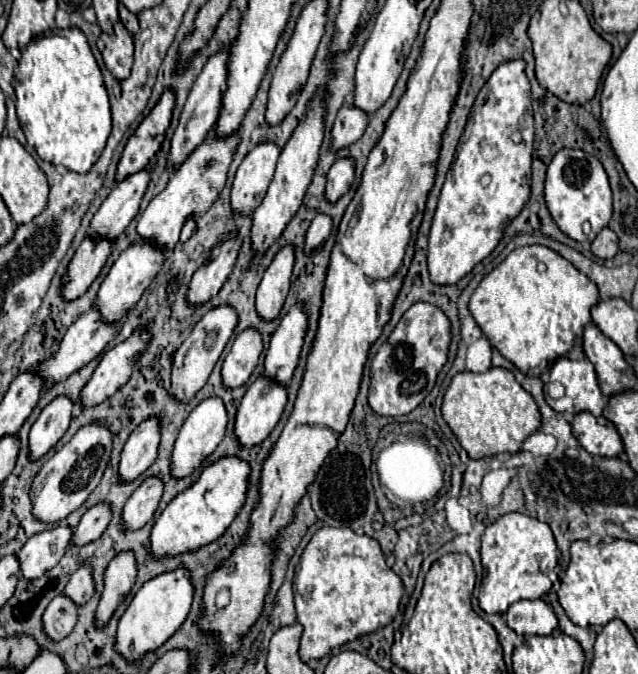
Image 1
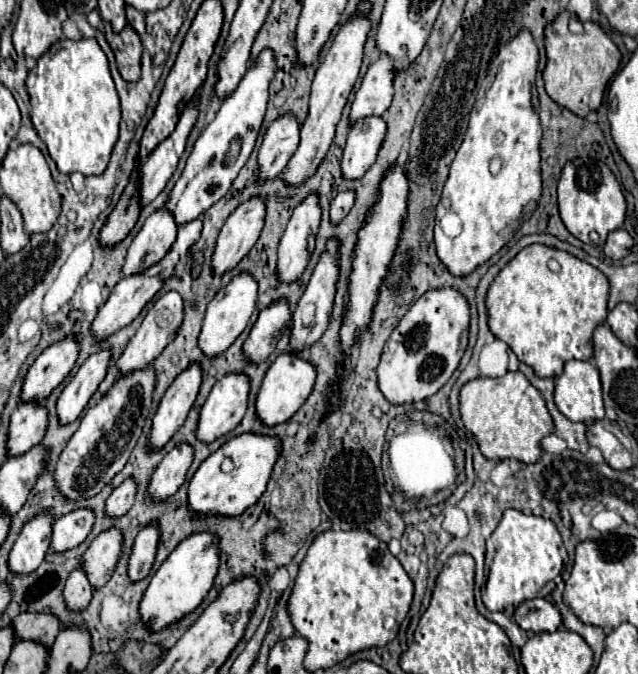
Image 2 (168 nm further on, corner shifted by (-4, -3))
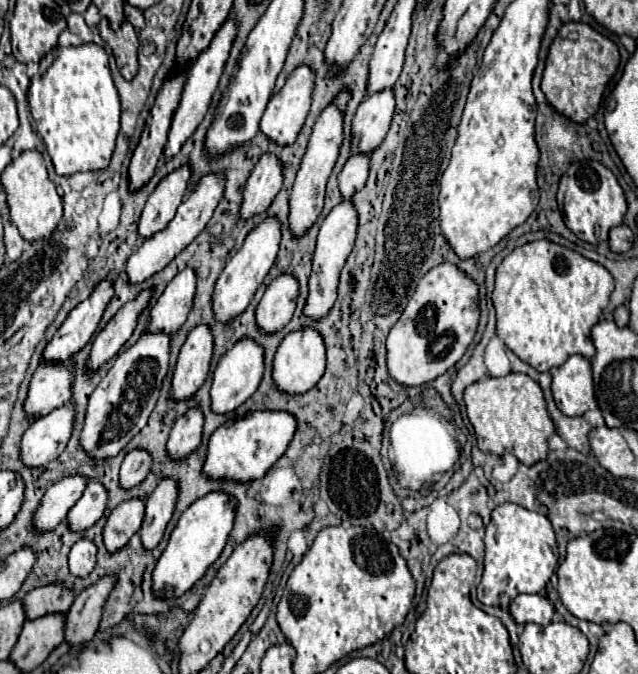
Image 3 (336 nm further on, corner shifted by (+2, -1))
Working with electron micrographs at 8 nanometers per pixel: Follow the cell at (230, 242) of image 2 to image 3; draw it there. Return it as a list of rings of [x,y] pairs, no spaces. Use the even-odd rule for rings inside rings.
[[[265,153],[257,165],[253,167],[245,191],[243,191],[243,205],[241,205],[241,217],[249,219],[257,213],[267,211],[275,195],[279,193],[283,185],[283,173],[281,163],[277,155]]]

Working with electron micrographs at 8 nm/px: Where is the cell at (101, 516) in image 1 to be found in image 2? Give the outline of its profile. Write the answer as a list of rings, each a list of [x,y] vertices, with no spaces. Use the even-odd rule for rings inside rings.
[[[127,479],[119,487],[115,487],[109,499],[105,501],[107,517],[123,517],[131,509],[133,499],[135,499],[135,483]]]

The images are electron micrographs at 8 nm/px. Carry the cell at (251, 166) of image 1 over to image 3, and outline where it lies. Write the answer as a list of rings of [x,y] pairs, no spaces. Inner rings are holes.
[[[299,65],[297,69],[293,69],[293,73],[287,77],[283,89],[279,93],[275,93],[265,109],[265,115],[261,119],[261,131],[275,143],[279,145],[291,145],[295,143],[305,117],[309,113],[311,107],[311,95],[313,95],[313,87],[315,87],[315,73],[309,65]]]

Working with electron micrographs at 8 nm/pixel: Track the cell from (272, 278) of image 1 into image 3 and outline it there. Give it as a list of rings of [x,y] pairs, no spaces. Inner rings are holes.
[[[341,91],[337,93],[329,105],[319,113],[315,125],[313,125],[313,133],[309,137],[307,143],[307,151],[303,155],[295,185],[293,185],[293,193],[291,193],[291,213],[289,213],[289,227],[295,235],[303,235],[321,215],[323,209],[323,197],[325,197],[325,185],[327,179],[333,171],[333,165],[339,157],[339,149],[343,143],[343,115],[345,115],[345,107],[351,99],[351,91]]]

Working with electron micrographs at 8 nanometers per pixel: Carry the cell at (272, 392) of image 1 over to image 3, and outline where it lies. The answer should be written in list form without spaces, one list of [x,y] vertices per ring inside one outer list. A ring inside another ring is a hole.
[[[311,327],[291,331],[277,349],[273,361],[273,381],[275,387],[285,393],[305,393],[319,383],[321,375],[325,373],[325,367],[327,367],[327,359],[325,359],[325,343],[321,333],[317,333]]]

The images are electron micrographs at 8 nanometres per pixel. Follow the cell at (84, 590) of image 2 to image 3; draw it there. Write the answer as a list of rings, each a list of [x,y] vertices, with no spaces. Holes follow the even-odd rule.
[[[83,537],[83,539],[79,539],[71,547],[71,553],[69,553],[69,569],[77,577],[87,577],[93,571],[95,561],[97,561],[97,545],[91,539]]]

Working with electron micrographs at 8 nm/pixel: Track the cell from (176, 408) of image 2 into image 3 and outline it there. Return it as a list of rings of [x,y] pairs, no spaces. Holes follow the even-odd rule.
[[[197,325],[185,345],[181,347],[175,373],[173,373],[173,385],[171,385],[171,397],[173,399],[191,399],[195,391],[205,383],[209,365],[213,357],[213,333],[209,325]]]

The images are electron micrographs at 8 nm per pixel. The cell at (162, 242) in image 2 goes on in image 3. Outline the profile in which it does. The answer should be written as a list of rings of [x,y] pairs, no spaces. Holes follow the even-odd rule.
[[[181,165],[179,169],[165,175],[165,179],[161,179],[161,183],[155,187],[143,209],[139,221],[141,237],[151,237],[173,219],[177,207],[181,205],[187,193],[189,181],[191,181],[191,165]]]

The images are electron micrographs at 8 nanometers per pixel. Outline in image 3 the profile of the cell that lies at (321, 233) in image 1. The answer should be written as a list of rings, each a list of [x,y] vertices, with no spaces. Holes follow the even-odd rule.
[[[353,153],[347,159],[343,171],[339,173],[339,189],[343,197],[351,197],[357,191],[361,191],[369,175],[369,163],[371,163],[371,153]]]

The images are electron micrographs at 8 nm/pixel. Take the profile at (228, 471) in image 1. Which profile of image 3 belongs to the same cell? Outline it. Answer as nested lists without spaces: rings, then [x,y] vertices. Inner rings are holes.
[[[253,411],[241,419],[227,421],[211,435],[203,471],[215,479],[235,479],[243,483],[261,479],[287,451],[295,429],[297,419],[289,411]]]

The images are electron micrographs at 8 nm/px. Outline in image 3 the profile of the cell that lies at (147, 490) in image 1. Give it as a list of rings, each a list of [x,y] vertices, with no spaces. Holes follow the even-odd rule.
[[[199,407],[187,409],[173,425],[171,437],[167,443],[169,455],[173,459],[185,459],[201,443],[203,435],[203,411]]]

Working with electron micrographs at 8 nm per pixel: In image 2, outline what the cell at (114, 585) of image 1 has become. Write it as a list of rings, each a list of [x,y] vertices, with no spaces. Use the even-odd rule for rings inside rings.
[[[145,527],[139,531],[139,535],[135,537],[131,555],[129,555],[129,563],[127,563],[127,575],[131,583],[137,583],[141,579],[147,577],[147,573],[153,567],[155,561],[155,551],[157,551],[157,543],[159,543],[159,535],[155,527]]]

